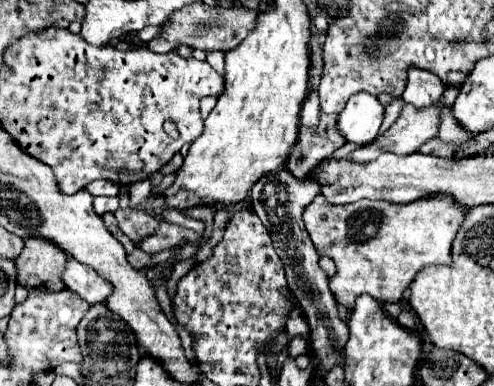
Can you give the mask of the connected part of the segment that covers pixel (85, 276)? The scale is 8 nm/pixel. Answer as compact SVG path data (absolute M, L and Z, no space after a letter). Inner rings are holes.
M72 257L68 259L62 279L68 289L78 293L90 305L106 301L108 293L112 293L112 285L108 285L108 281L104 281L104 277L100 277L94 269L88 269L88 265L80 265Z

